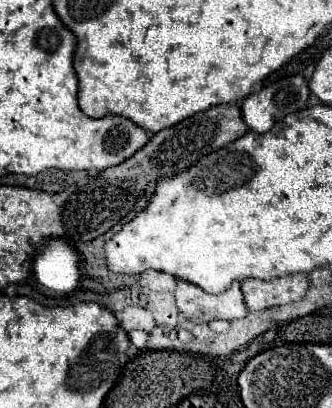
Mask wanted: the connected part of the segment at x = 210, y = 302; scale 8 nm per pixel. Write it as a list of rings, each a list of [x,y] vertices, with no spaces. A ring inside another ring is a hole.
[[[240,282],[230,284],[230,288],[218,296],[210,296],[192,284],[176,284],[176,304],[178,310],[194,322],[210,320],[238,320],[248,314],[244,296],[240,292]]]

